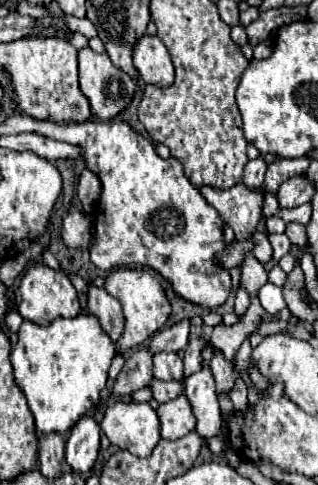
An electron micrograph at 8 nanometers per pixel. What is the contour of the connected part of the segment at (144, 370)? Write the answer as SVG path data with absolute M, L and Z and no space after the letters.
M136 350L124 364L122 372L118 374L112 394L114 396L130 396L132 392L148 386L152 380L152 354L144 350Z

